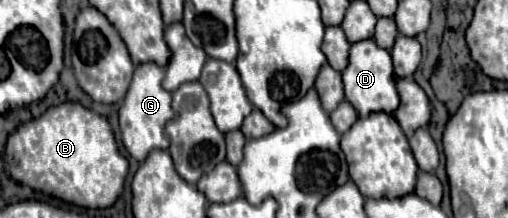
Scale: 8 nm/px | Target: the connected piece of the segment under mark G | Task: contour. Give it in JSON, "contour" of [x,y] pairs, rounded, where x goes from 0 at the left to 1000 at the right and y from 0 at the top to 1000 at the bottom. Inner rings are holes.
{"contour":[[[309,294],[270,303],[262,339],[262,376],[242,459],[242,486],[234,495],[234,587],[238,587],[242,670],[274,743],[281,743],[289,706],[305,679],[317,679],[317,688],[333,679],[325,578],[348,532],[348,514],[337,486],[337,422],[321,404],[321,349],[325,349],[325,321]]]}

